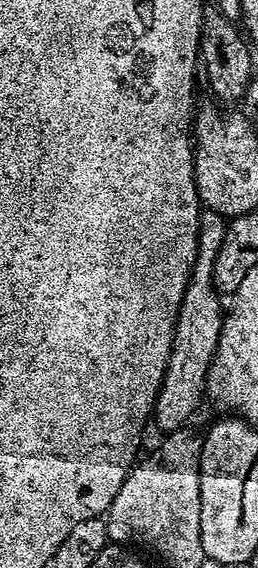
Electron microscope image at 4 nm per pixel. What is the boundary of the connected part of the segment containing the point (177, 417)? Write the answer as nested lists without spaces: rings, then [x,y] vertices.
[[[203,209],[198,219],[198,251],[194,267],[190,269],[184,300],[180,300],[174,325],[172,352],[168,356],[168,368],[164,372],[162,387],[154,401],[152,422],[153,425],[166,430],[162,432],[181,431],[185,427],[182,425],[197,412],[198,405],[206,394],[206,377],[210,371],[210,364],[214,361],[224,317],[223,303],[222,306],[218,303],[219,295],[214,289],[214,265],[216,252],[220,252],[220,244],[224,240],[226,223],[225,217],[208,209]]]

